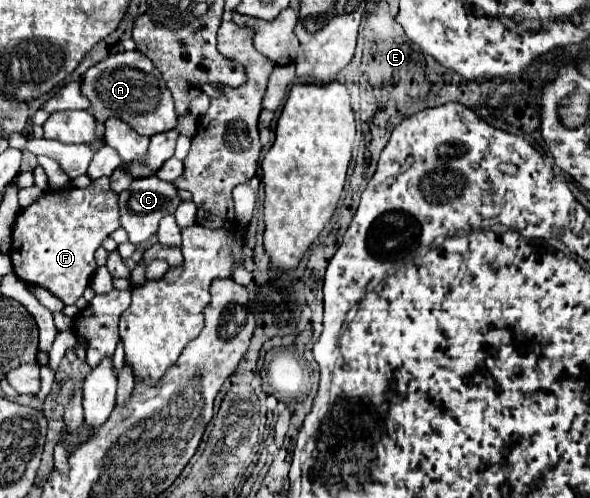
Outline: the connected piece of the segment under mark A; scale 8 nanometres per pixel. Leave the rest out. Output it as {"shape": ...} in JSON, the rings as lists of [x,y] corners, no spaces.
{"shape":[[[139,50],[111,54],[103,62],[89,68],[83,78],[83,94],[89,98],[93,116],[99,124],[103,124],[109,116],[115,116],[143,136],[177,128],[177,114],[171,92],[165,80],[159,76],[159,70]]]}

